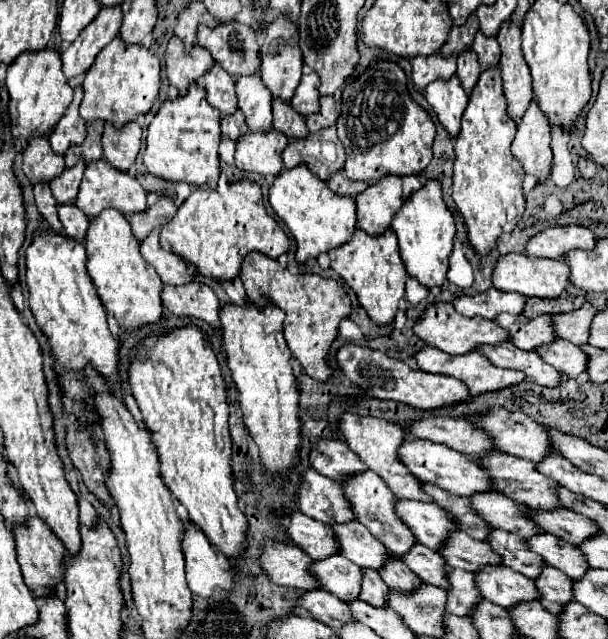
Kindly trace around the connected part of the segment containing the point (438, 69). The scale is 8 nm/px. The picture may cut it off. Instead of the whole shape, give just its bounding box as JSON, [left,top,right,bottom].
[412,53,456,89]

